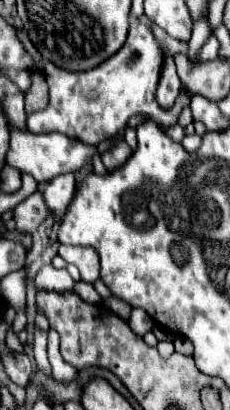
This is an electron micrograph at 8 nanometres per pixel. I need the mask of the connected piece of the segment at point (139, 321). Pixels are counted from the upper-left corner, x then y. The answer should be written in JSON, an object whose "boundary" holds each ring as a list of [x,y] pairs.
{"boundary":[[[135,308],[135,310],[131,312],[131,316],[129,316],[127,322],[131,324],[131,328],[137,330],[139,336],[143,336],[145,332],[149,332],[149,330],[153,328],[153,324],[155,324],[155,322],[147,316],[147,312],[143,312],[143,310],[139,310],[139,308]]]}

